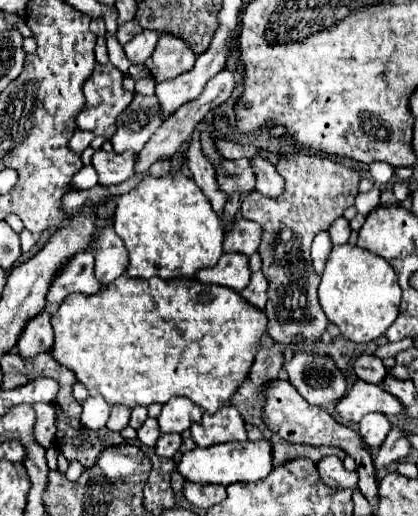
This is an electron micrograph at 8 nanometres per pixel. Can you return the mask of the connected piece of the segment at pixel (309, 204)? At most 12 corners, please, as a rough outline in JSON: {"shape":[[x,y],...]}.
{"shape":[[303,150],[283,196],[253,190],[265,230],[269,336],[303,346],[329,326],[309,248],[355,204],[361,172]]}

